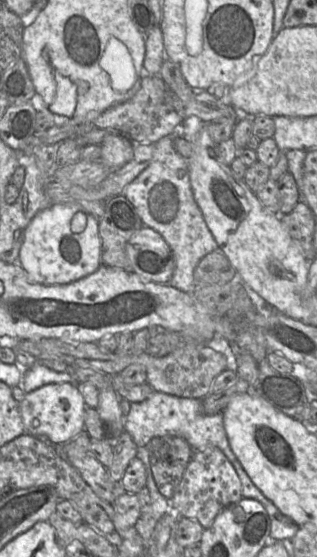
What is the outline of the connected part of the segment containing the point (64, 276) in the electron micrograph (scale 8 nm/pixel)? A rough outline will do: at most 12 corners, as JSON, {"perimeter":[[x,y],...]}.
{"perimeter":[[51,204],[27,225],[19,265],[43,285],[101,265],[98,219]]}

